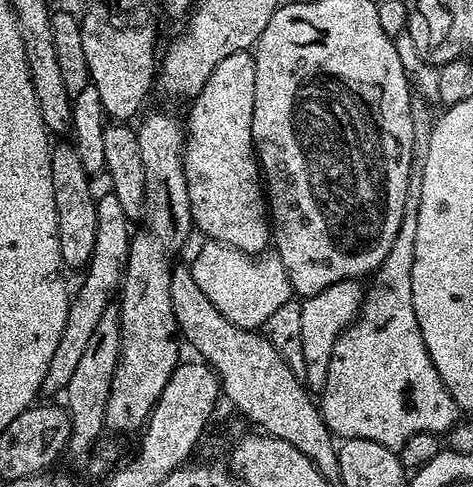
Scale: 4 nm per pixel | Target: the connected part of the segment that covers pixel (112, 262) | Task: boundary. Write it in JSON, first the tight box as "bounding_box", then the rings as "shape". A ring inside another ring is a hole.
{"bounding_box":[42,192,133,395],"shape":[[[110,192],[101,193],[95,199],[97,208],[97,236],[93,240],[93,252],[91,259],[87,261],[83,283],[79,291],[74,291],[73,297],[67,304],[65,316],[65,332],[61,332],[61,340],[57,340],[57,349],[53,351],[53,360],[49,360],[49,369],[45,372],[42,393],[62,395],[67,389],[69,379],[72,378],[77,364],[81,364],[81,355],[85,353],[85,347],[97,328],[98,321],[105,312],[105,308],[112,305],[119,293],[123,275],[127,268],[127,257],[133,237],[132,219],[125,216],[117,196]]]}

